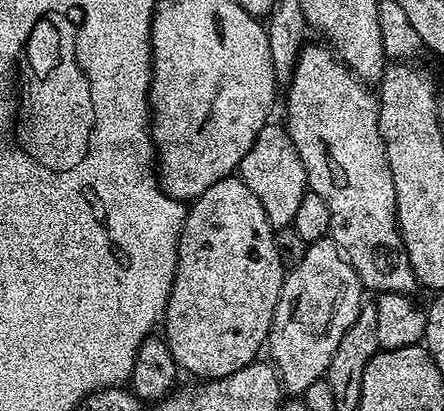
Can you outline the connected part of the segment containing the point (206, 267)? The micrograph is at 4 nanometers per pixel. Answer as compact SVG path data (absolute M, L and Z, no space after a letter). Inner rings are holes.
M228 177L217 181L217 185L209 185L209 189L205 189L205 193L197 196L187 207L187 216L179 238L179 260L175 270L175 280L173 289L169 293L165 312L165 328L167 327L165 338L169 345L169 353L173 353L173 361L179 366L180 372L187 374L188 371L191 375L200 375L198 377L200 380L210 381L229 377L233 373L237 373L237 369L245 369L250 363L256 362L258 355L255 354L259 350L261 352L264 350L267 334L271 331L273 313L277 305L277 297L281 293L284 274L285 268L281 257L277 257L275 231L269 225L269 217L265 217L265 209L261 209L261 201L257 201L255 194L249 190L249 185L245 185L238 177Z

